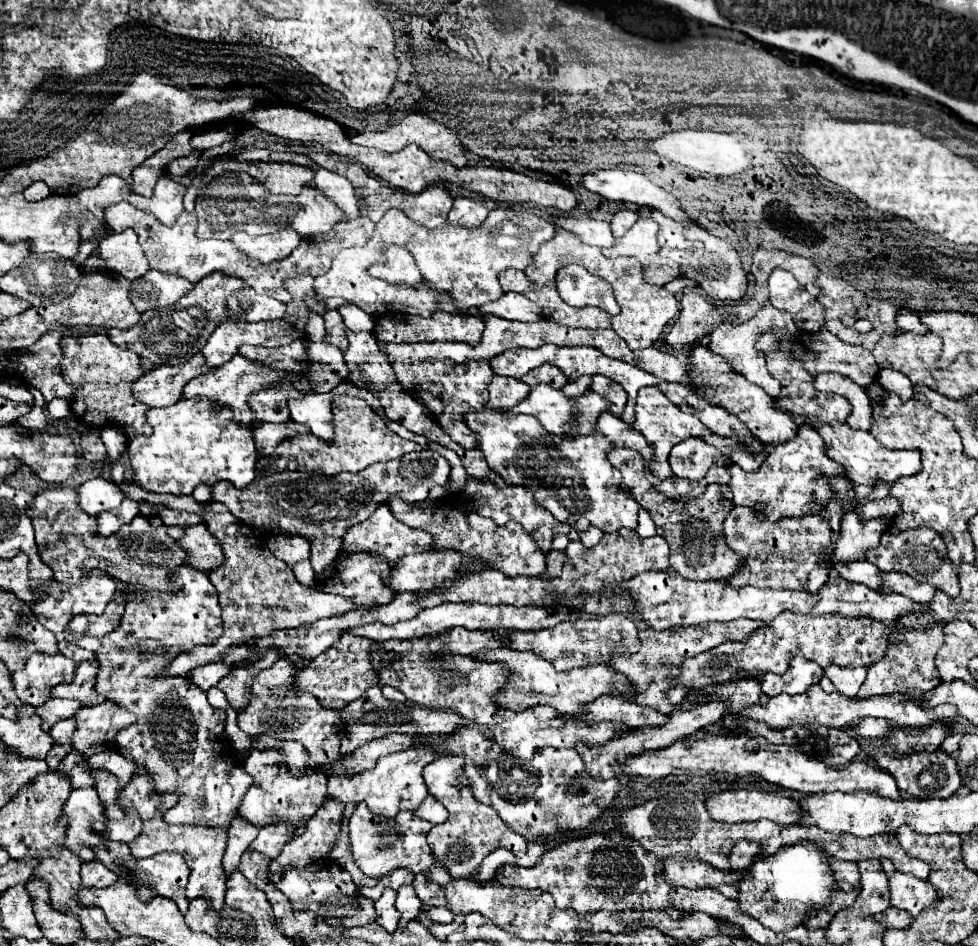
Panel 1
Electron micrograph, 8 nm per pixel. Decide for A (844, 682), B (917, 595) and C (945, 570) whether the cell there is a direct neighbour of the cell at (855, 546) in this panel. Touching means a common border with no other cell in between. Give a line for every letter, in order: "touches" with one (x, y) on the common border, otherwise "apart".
A: apart
B: apart
C: touches (877, 545)

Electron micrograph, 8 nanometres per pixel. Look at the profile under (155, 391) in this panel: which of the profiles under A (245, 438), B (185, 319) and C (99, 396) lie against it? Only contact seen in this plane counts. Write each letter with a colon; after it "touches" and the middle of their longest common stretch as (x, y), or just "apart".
A: touches (167, 405)
B: touches (178, 365)
C: touches (134, 394)

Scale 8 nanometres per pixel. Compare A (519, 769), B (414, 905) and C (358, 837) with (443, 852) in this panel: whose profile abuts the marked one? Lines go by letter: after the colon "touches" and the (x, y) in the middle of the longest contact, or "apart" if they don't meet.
A: touches (496, 813)
B: apart
C: touches (428, 842)

